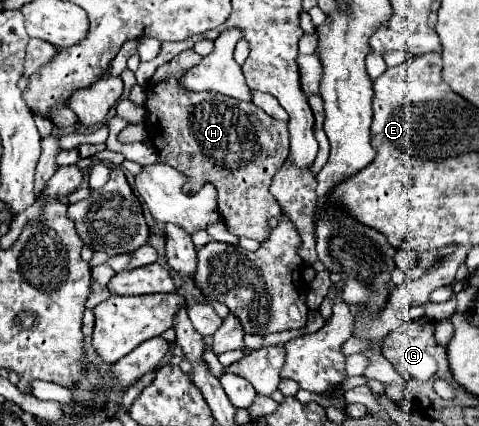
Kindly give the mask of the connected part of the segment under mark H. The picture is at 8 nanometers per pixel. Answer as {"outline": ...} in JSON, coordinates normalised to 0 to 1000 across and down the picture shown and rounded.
{"outline":[[[384,117],[372,131],[363,131],[355,146],[338,150],[322,178],[313,183],[305,202],[305,282],[301,296],[309,305],[309,319],[330,352],[330,380],[355,385],[359,394],[392,408],[388,446],[407,451],[407,423],[434,423],[455,446],[455,493],[463,498],[463,512],[476,531],[476,540],[489,554],[514,554],[530,559],[539,568],[555,563],[559,516],[580,512],[589,502],[580,474],[559,451],[568,418],[576,413],[580,394],[589,394],[605,338],[601,338],[601,291],[589,282],[572,282],[551,258],[534,254],[526,239],[489,235],[480,225],[455,221],[455,216],[392,216],[372,202],[372,183],[405,155],[405,146],[418,146],[422,131],[405,117]]]}

